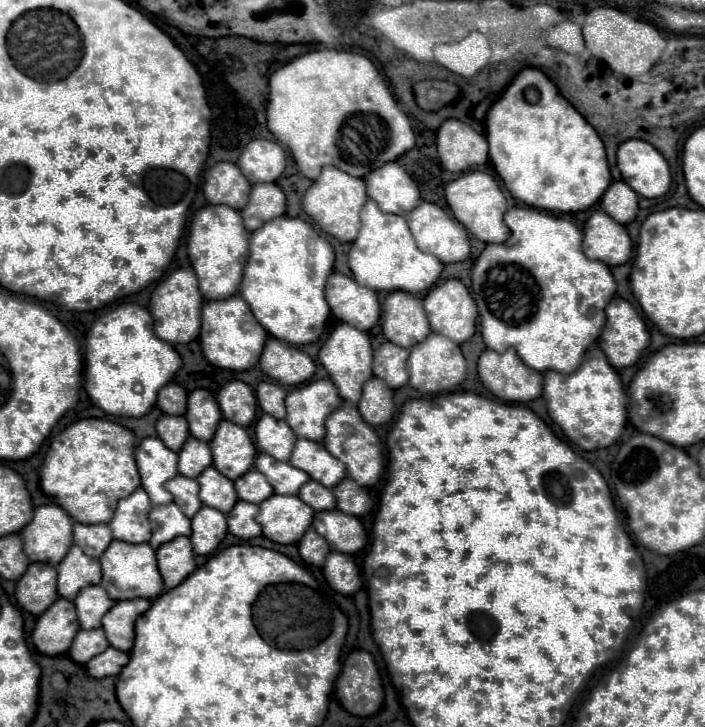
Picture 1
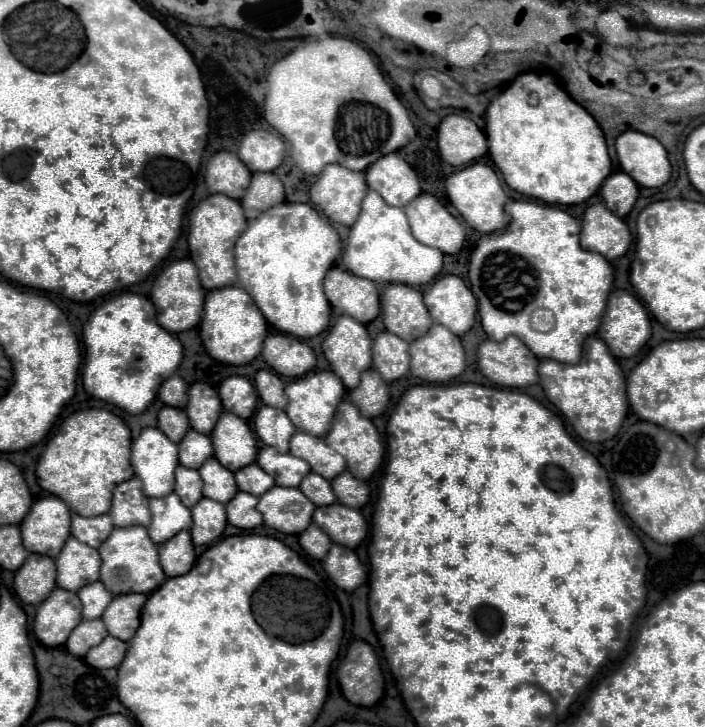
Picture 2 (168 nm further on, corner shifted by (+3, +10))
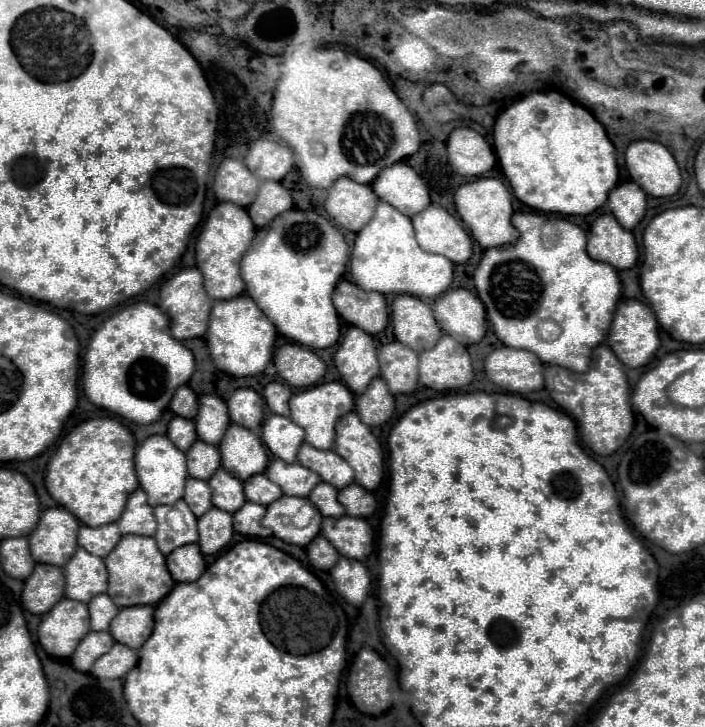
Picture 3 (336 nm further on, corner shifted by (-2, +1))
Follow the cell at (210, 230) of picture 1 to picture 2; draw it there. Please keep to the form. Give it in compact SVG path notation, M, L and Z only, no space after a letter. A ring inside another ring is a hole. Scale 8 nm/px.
M208 195L200 201L190 213L190 257L200 273L200 283L206 291L220 289L236 283L236 267L234 267L234 243L246 229L246 217L236 199L226 195Z

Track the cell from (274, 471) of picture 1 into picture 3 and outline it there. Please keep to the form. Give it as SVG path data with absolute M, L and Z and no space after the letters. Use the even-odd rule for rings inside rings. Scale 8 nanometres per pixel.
M275 458L267 466L265 476L271 482L277 482L277 486L281 486L283 494L301 496L301 498L307 498L309 492L313 490L313 486L319 482L319 476L313 470L309 470L297 462L293 462L293 464L281 462L279 458Z

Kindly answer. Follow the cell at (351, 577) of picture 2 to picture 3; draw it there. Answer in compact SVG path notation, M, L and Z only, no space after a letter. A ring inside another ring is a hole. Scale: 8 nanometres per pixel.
M341 556L337 566L333 566L329 574L335 582L335 590L349 604L359 606L367 598L371 578L369 578L369 570L359 560Z

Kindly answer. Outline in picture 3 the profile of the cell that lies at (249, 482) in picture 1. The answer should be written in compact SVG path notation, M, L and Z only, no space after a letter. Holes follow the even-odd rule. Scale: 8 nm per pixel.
M255 474L253 478L243 482L245 488L245 496L251 502L257 502L261 506L269 506L269 502L275 502L277 498L283 496L281 488L277 484L273 484L265 474Z

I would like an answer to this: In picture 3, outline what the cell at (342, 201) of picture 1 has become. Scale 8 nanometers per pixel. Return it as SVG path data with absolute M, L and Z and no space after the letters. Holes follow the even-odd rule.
M345 176L329 188L325 210L337 226L359 232L371 220L379 202L385 200L379 196L377 198L371 186L361 186L359 182L353 182L349 176Z

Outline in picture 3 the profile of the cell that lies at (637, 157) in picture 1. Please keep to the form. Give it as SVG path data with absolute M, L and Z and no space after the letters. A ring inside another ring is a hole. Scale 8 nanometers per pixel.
M631 142L625 150L625 166L631 180L651 196L671 196L681 186L679 166L671 152L659 142Z

